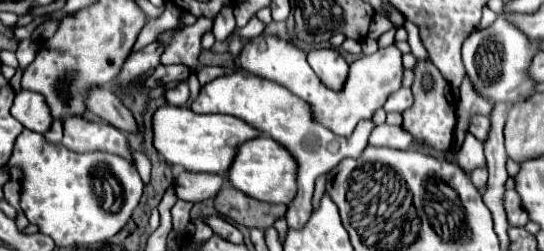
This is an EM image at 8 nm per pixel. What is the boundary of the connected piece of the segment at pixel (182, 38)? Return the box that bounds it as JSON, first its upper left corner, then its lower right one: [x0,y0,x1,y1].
[159,17,213,75]

